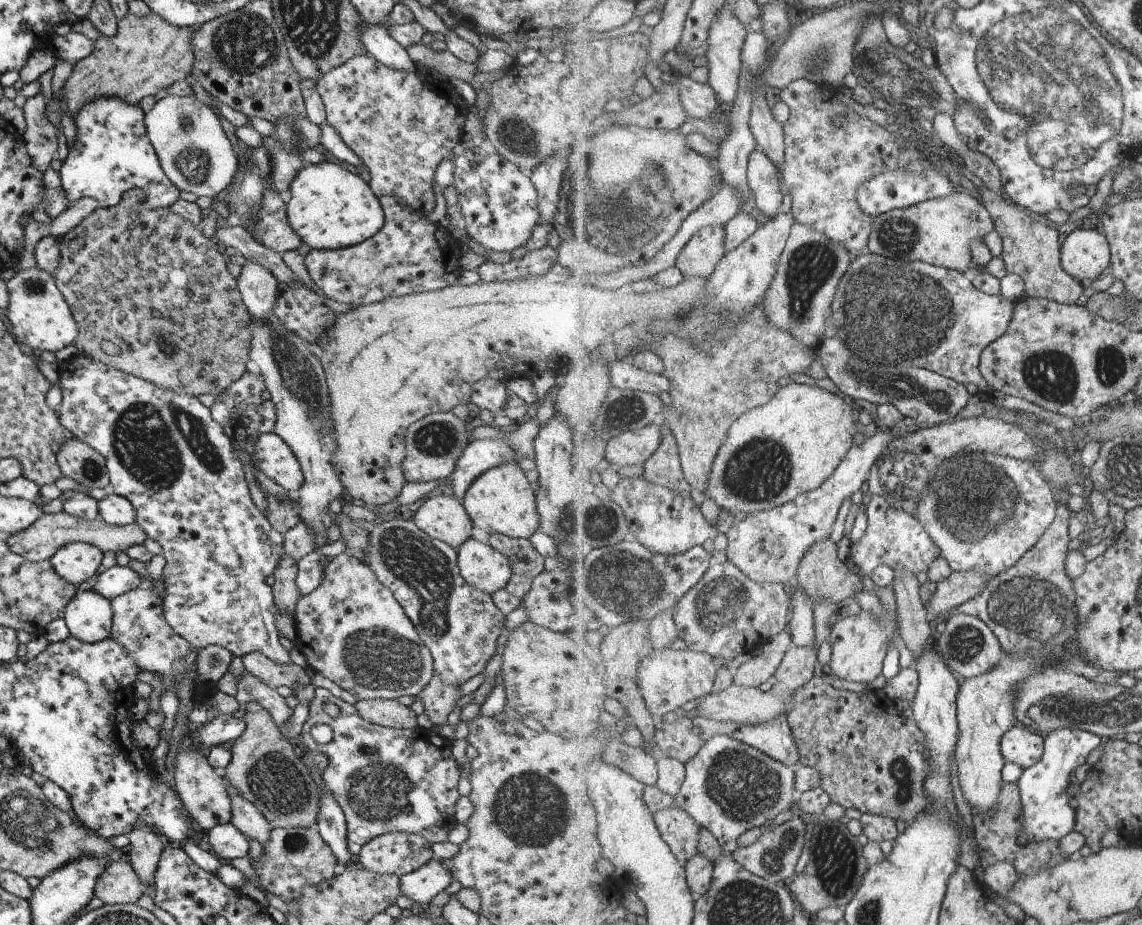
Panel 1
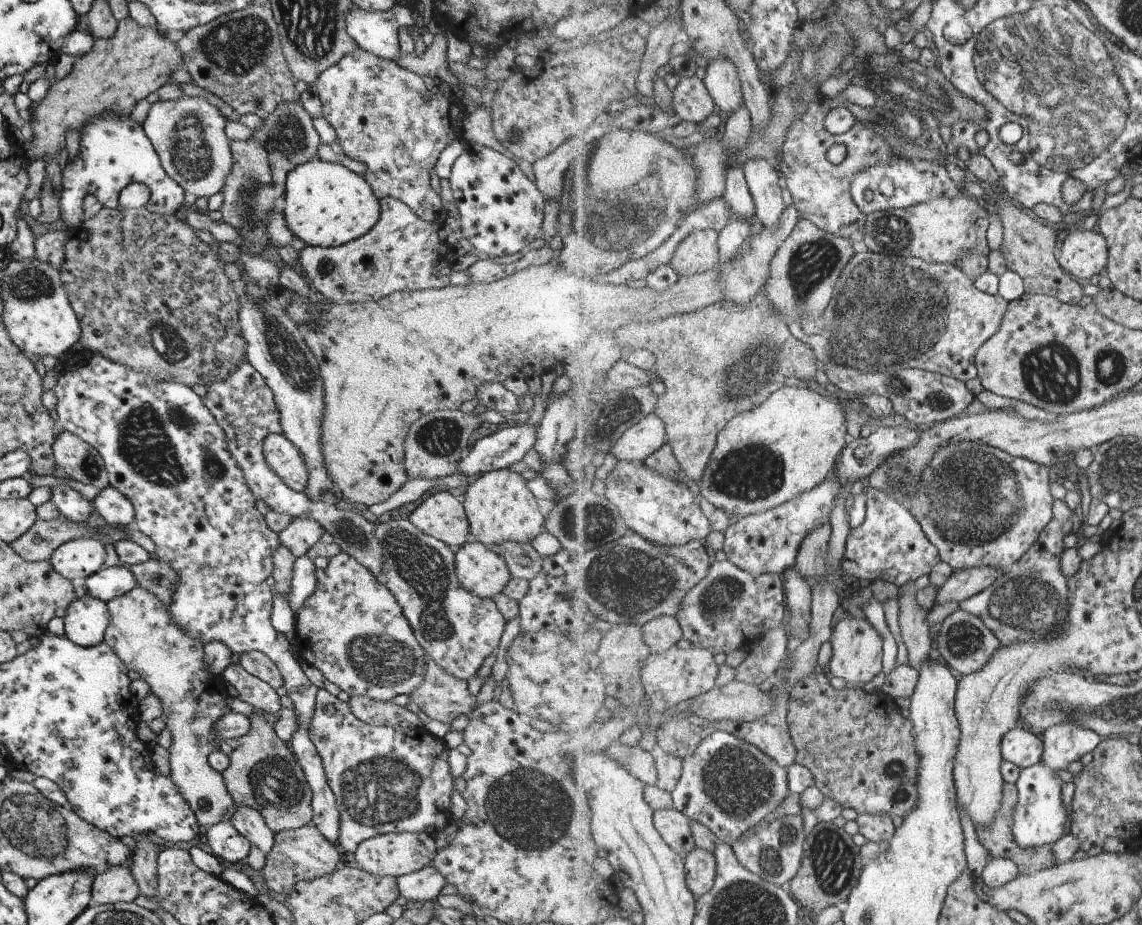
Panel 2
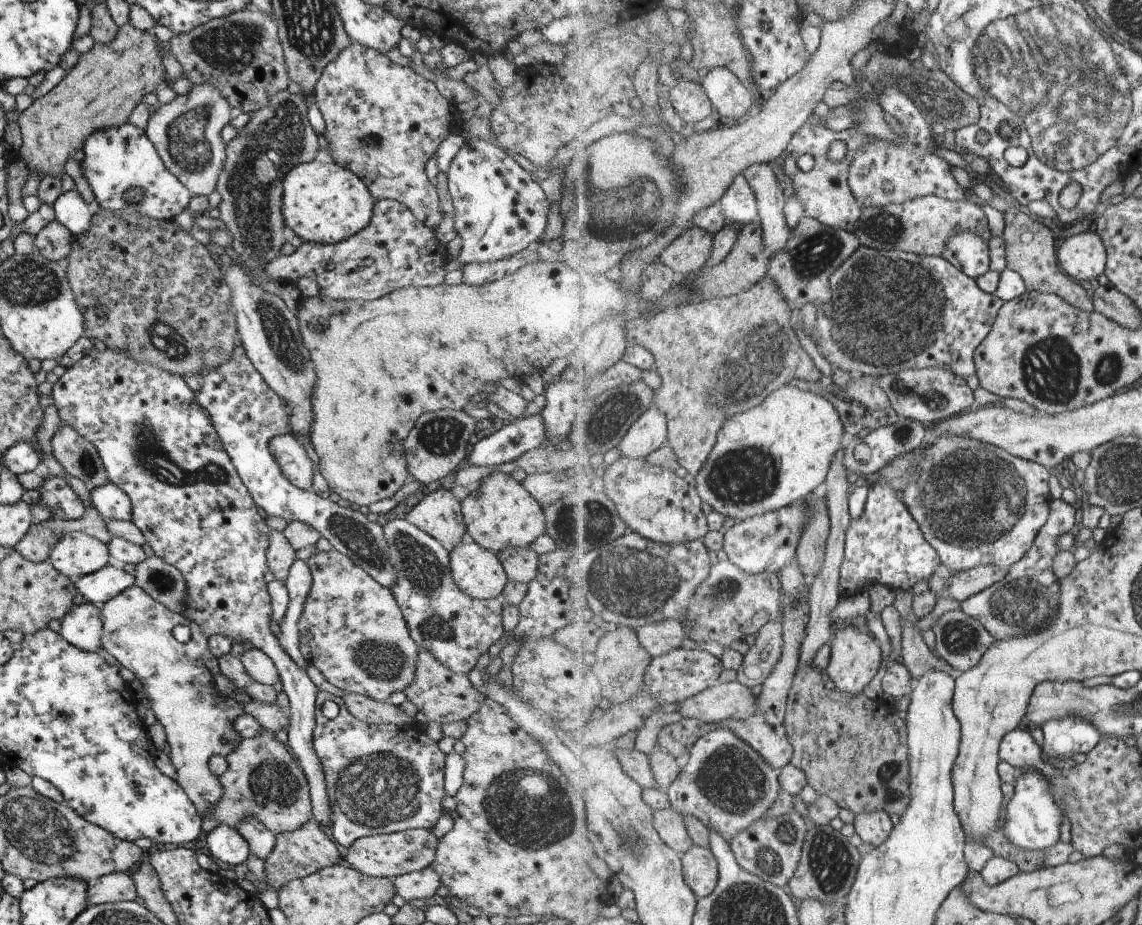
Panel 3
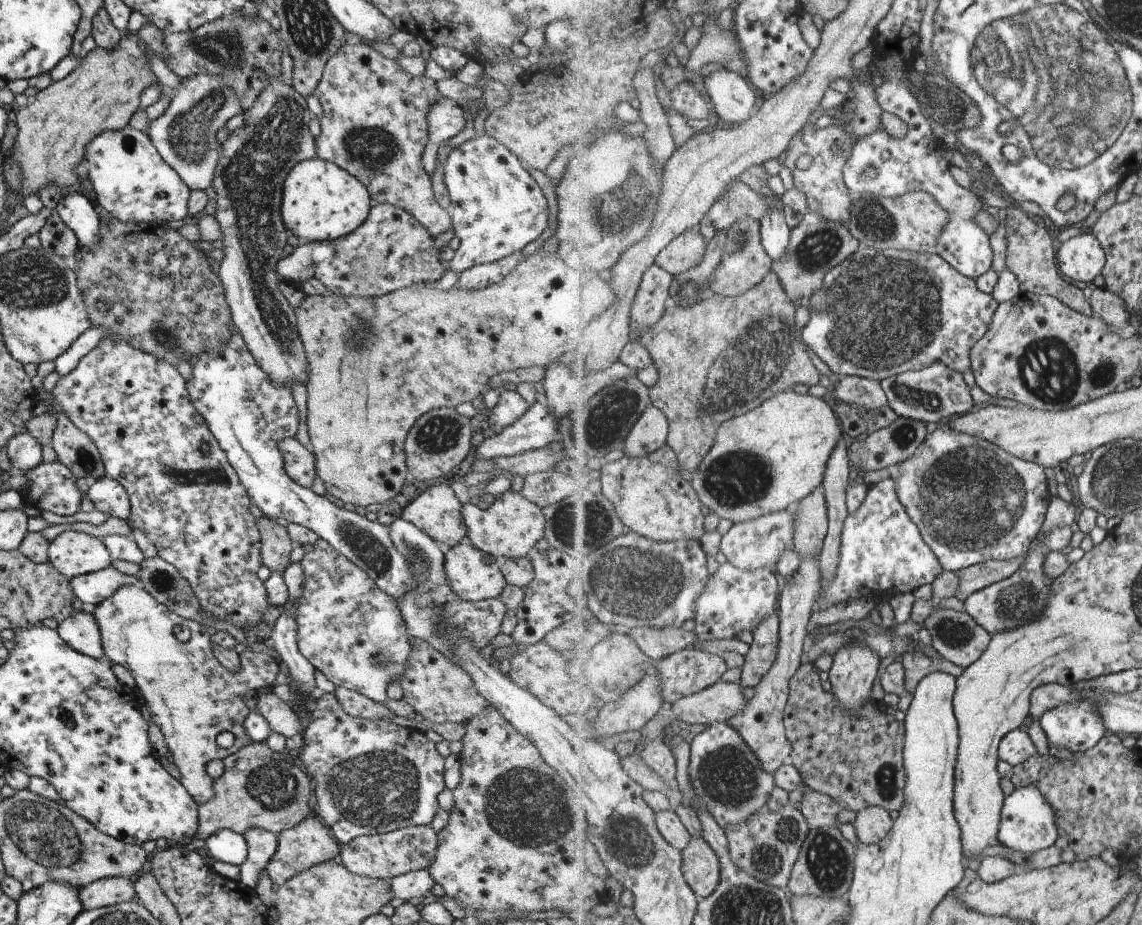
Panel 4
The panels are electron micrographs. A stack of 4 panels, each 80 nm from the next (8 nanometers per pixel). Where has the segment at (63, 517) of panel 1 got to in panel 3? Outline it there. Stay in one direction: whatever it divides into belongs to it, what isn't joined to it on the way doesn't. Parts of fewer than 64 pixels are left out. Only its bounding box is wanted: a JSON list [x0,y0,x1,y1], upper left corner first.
[14,525,57,563]

